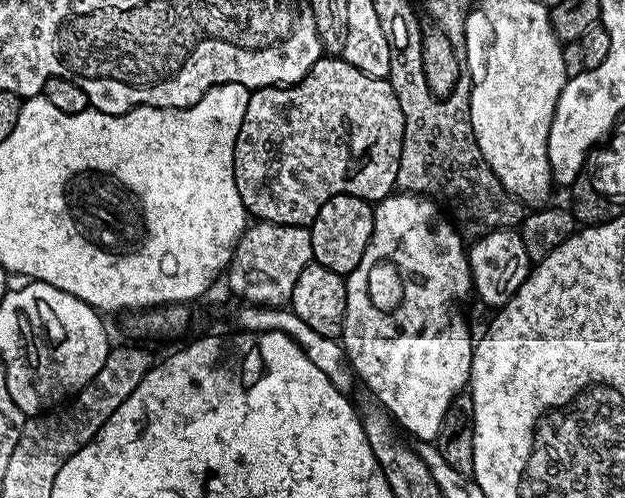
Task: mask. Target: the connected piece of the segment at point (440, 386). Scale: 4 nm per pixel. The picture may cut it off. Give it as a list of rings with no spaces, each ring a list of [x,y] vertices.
[[[393,192],[375,206],[374,231],[366,255],[362,255],[362,263],[347,274],[346,280],[342,344],[353,374],[364,380],[372,392],[369,394],[387,409],[405,434],[413,433],[420,443],[435,442],[453,397],[465,392],[472,376],[474,336],[456,302],[460,293],[473,292],[465,238],[437,202],[423,195]]]

